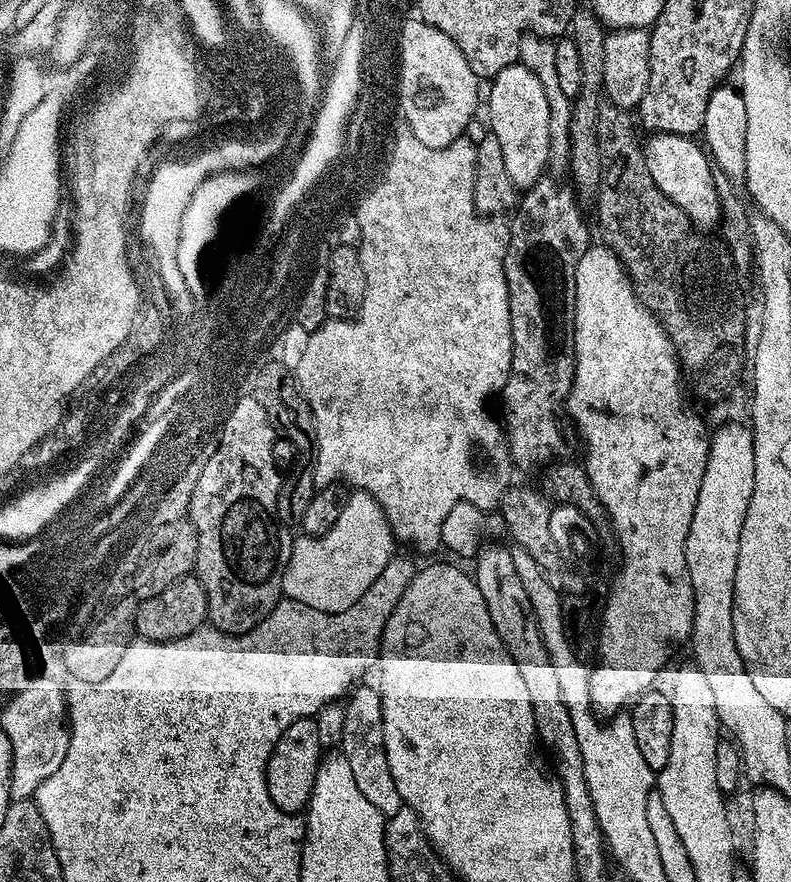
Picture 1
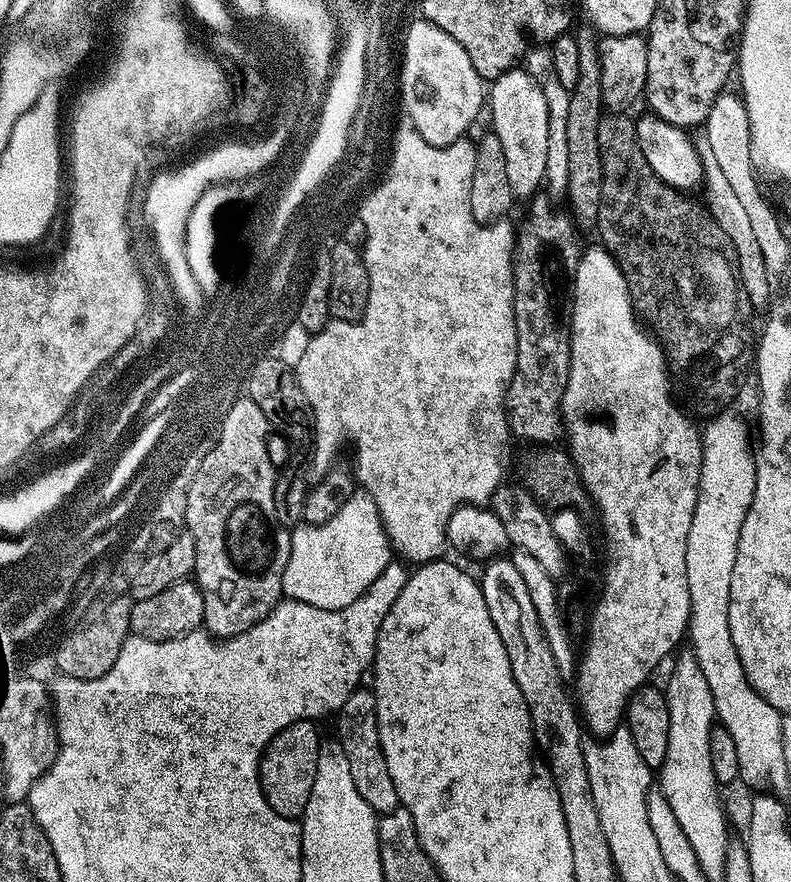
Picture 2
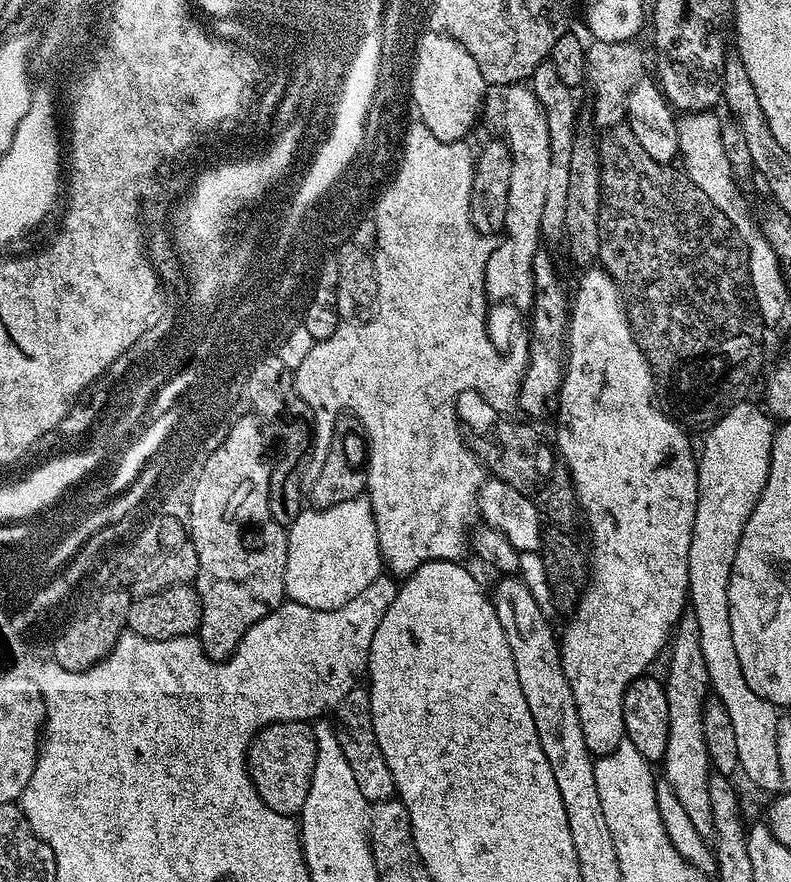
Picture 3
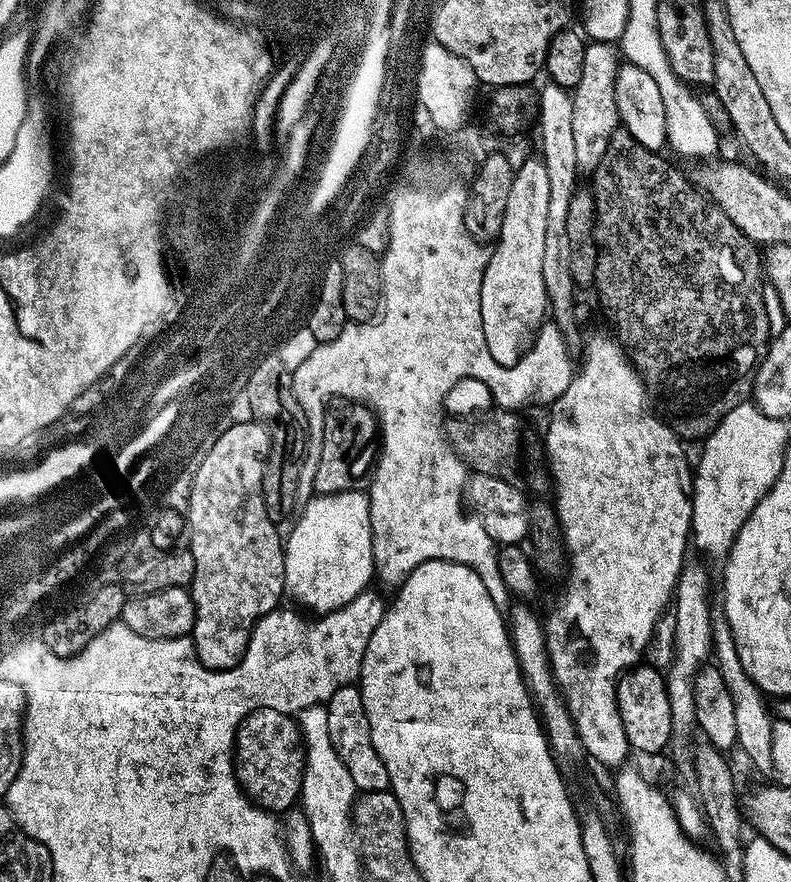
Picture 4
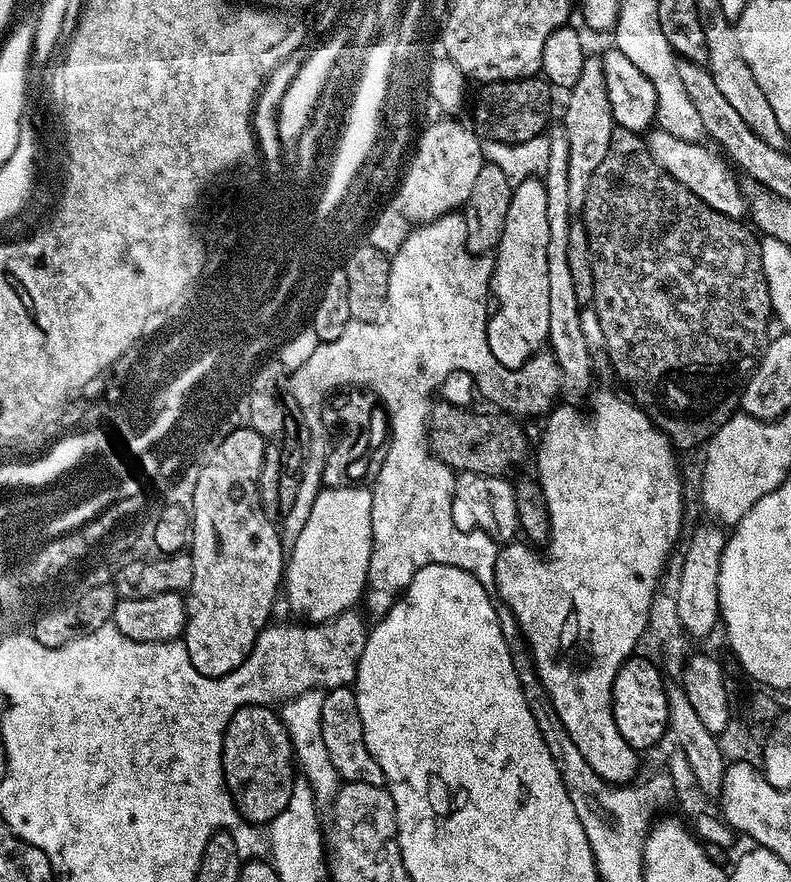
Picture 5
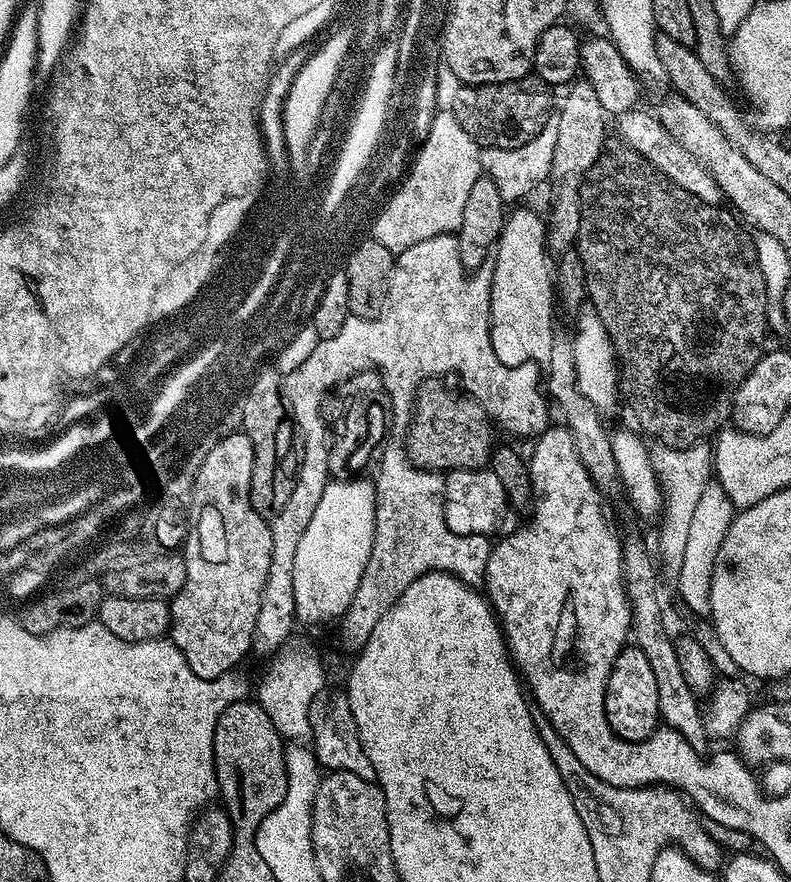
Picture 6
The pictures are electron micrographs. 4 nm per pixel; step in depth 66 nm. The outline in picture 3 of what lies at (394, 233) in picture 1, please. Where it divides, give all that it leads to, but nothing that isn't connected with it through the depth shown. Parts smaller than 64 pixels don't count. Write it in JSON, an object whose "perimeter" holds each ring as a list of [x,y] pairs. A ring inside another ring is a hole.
{"perimeter":[[[421,122],[409,123],[405,127],[404,138],[407,141],[407,148],[410,150],[407,159],[408,169],[402,170],[399,180],[396,180],[395,187],[388,191],[383,204],[381,204],[381,214],[375,218],[377,236],[372,253],[373,269],[376,272],[374,315],[363,322],[341,323],[340,327],[334,330],[334,334],[330,334],[330,338],[317,340],[313,343],[310,354],[306,354],[302,366],[298,366],[294,370],[298,394],[311,406],[313,420],[320,416],[320,448],[314,444],[312,445],[312,449],[315,452],[320,452],[320,456],[326,456],[334,439],[332,412],[353,412],[364,423],[362,432],[368,441],[366,495],[372,502],[372,513],[378,530],[380,559],[383,567],[396,578],[407,577],[413,570],[422,567],[423,564],[431,560],[459,561],[461,559],[460,555],[464,551],[467,553],[470,548],[466,533],[470,528],[468,520],[473,515],[473,511],[468,509],[468,500],[464,500],[464,464],[456,464],[456,460],[424,460],[424,440],[428,440],[428,436],[432,436],[432,440],[436,440],[436,436],[440,436],[440,440],[444,440],[444,444],[448,444],[448,440],[452,440],[452,436],[456,436],[457,430],[461,428],[456,417],[455,408],[455,402],[460,392],[512,392],[512,388],[520,388],[520,380],[524,377],[520,373],[520,364],[512,364],[511,354],[502,354],[499,349],[491,344],[487,334],[490,299],[484,290],[484,271],[486,270],[487,259],[490,258],[491,252],[496,248],[498,240],[495,235],[485,234],[476,229],[474,222],[470,218],[470,186],[472,185],[472,165],[474,163],[473,149],[468,149],[463,139],[439,141]]]}

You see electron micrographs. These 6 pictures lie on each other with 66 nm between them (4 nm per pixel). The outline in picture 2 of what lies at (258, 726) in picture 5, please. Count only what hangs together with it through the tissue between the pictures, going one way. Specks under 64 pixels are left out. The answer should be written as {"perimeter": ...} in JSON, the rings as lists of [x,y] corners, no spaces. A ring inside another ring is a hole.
{"perimeter":[[[299,720],[278,733],[260,755],[260,785],[270,806],[277,810],[292,810],[298,802],[307,800],[314,790],[314,774],[318,774],[318,758],[322,733],[311,720]]]}

